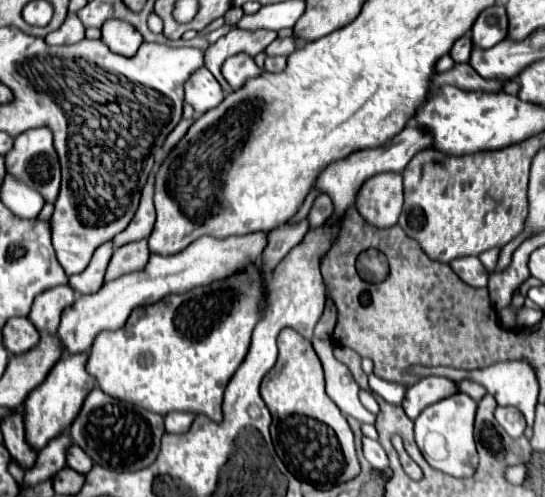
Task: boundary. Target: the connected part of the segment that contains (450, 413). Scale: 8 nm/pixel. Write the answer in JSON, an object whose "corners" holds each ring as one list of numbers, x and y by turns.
{"corners":[[455,392,451,398,443,398,427,406,415,420,415,442,425,454,425,460,439,468,441,472,455,478,469,478,477,468,477,450,473,440,473,420,475,420,477,402,463,394]]}

